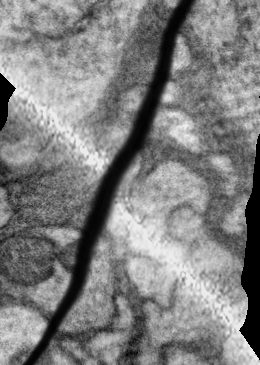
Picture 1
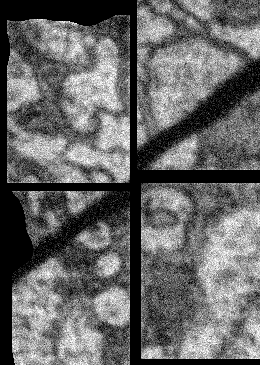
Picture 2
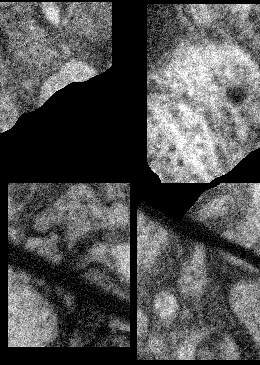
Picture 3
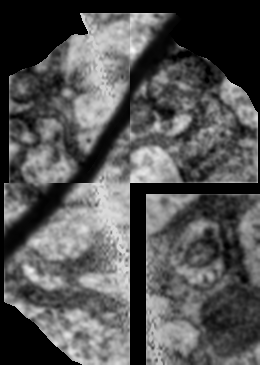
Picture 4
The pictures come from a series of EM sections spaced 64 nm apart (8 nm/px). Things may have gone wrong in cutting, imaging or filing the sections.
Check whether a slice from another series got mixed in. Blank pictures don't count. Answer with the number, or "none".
none

